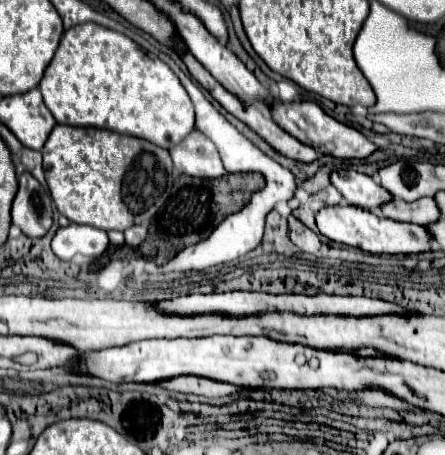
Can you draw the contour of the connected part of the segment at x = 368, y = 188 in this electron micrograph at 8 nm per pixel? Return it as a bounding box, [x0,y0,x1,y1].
[331,169,393,211]

